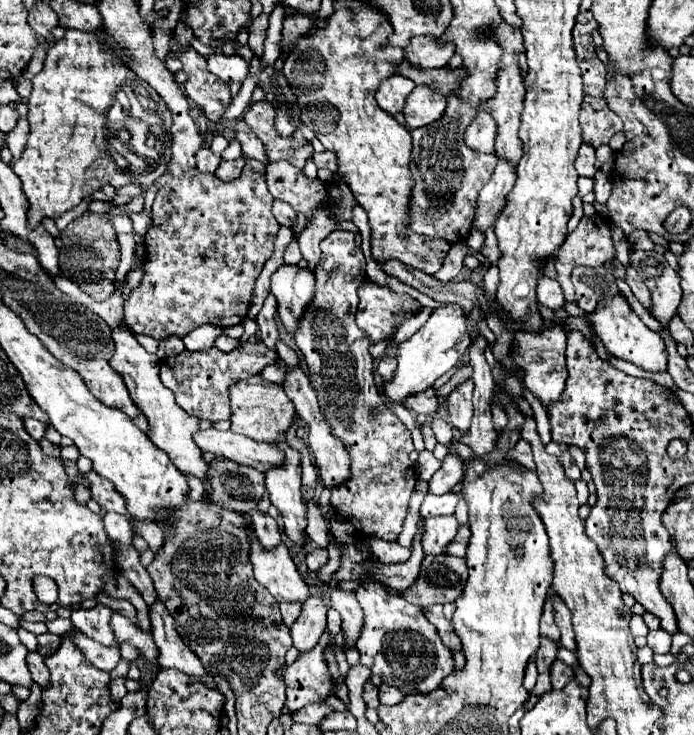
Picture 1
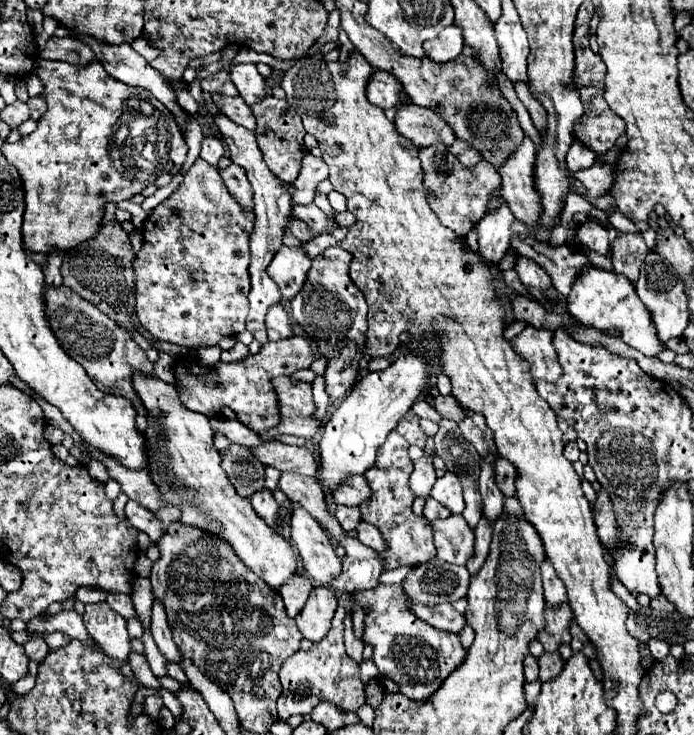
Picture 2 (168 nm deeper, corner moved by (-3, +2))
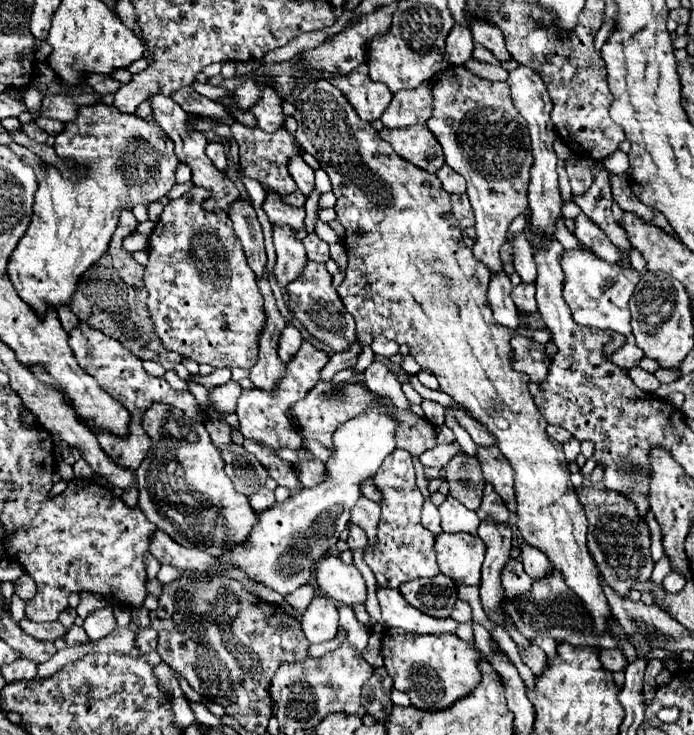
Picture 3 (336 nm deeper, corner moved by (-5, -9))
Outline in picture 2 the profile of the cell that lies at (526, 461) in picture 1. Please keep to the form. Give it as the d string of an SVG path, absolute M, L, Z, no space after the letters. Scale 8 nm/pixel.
M499 457L495 461L495 483L505 497L515 497L515 485L513 485L515 477L517 473L513 473L513 465L509 465L509 461Z

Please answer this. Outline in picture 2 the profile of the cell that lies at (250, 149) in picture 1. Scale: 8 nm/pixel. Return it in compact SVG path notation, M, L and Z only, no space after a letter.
M211 95L211 103L221 109L221 113L225 117L229 117L233 123L243 125L247 129L255 129L255 117L251 113L251 109L245 105L245 101L237 95L237 97L221 97L221 95Z

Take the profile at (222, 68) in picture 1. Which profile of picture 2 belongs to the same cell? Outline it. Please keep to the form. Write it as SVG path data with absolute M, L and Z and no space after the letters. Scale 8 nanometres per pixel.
M251 63L245 65L235 65L231 69L231 81L235 83L239 95L245 99L247 105L255 105L261 99L267 97L267 83L265 79L259 75L257 67Z

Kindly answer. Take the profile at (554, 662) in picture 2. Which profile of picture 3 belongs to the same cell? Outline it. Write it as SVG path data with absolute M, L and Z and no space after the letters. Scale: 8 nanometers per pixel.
M529 646L525 652L521 652L521 658L535 676L541 676L541 672L547 670L547 654L539 646Z

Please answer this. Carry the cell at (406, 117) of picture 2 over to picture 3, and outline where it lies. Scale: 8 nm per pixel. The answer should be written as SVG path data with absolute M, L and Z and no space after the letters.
M415 124L411 128L383 128L379 130L379 136L387 140L399 156L427 172L437 172L445 164L443 148L425 124Z

